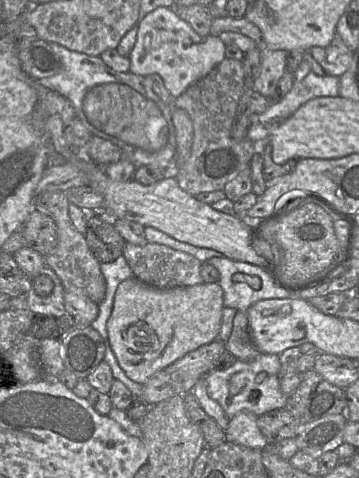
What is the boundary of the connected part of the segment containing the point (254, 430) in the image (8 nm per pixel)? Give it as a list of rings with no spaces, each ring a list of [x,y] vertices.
[[[249,411],[238,412],[225,431],[227,441],[261,451],[266,448],[268,443],[258,428],[258,417]]]

